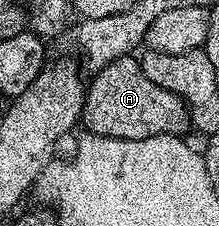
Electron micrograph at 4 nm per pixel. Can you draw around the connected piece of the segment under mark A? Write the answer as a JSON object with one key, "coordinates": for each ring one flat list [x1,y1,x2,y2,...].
{"coordinates":[[128,56,111,60,100,67,88,83,85,91,84,129,91,134,122,138,123,140,143,140,160,134,184,135,190,129,189,108,185,101,167,88,159,88,147,80,140,61]]}

